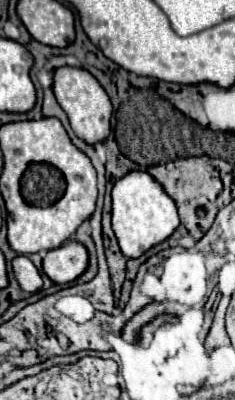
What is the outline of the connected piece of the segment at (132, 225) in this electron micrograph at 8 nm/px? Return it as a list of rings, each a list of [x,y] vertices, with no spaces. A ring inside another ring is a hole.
[[[130,170],[112,186],[112,230],[126,258],[138,258],[148,248],[164,242],[178,228],[178,212],[174,200],[162,184],[144,170]]]

